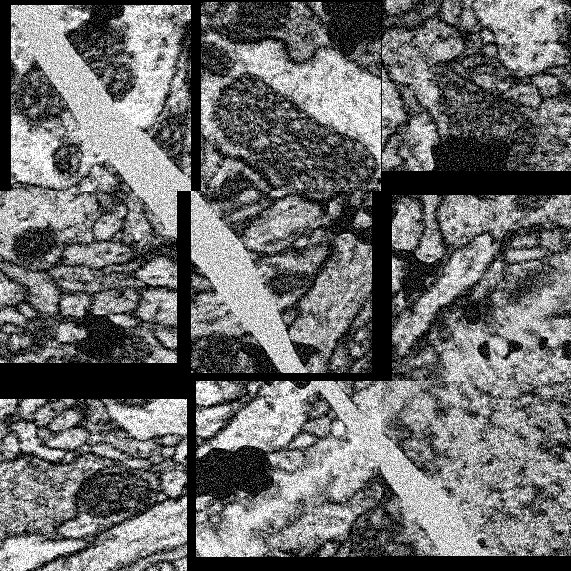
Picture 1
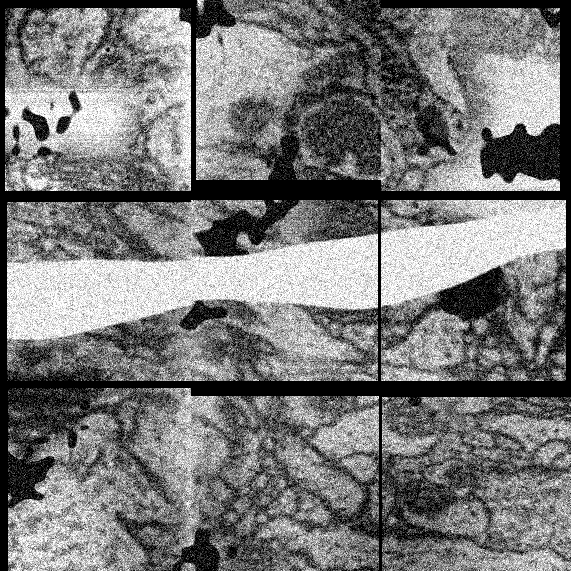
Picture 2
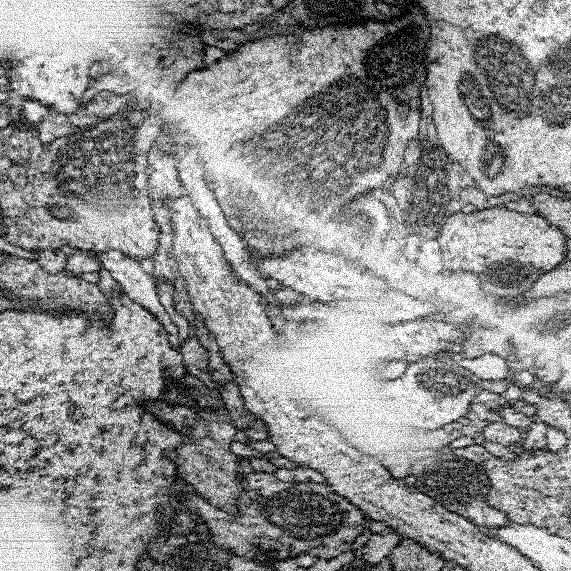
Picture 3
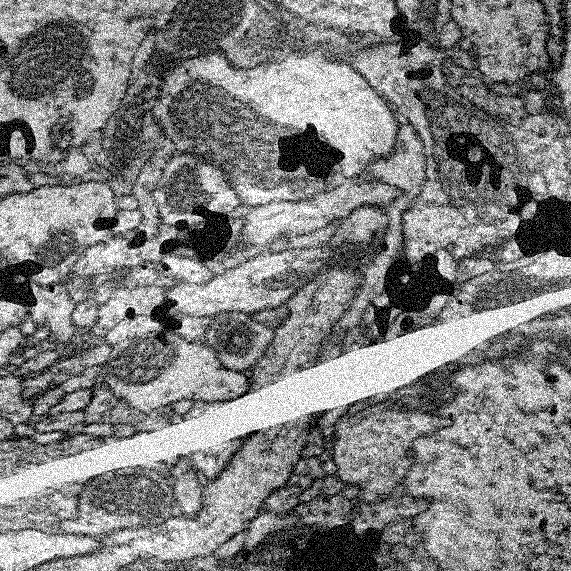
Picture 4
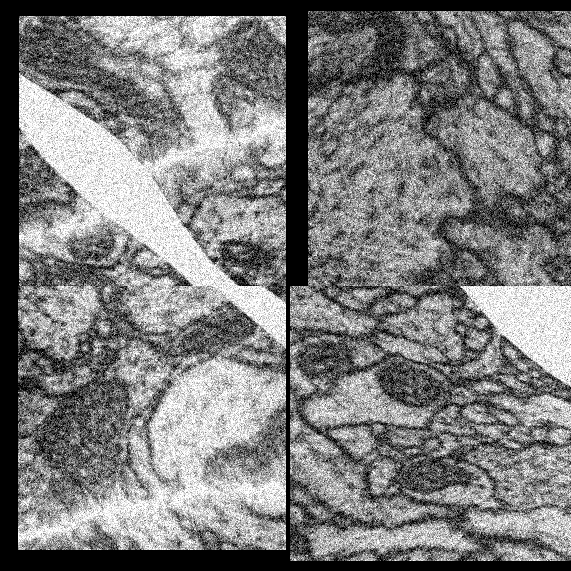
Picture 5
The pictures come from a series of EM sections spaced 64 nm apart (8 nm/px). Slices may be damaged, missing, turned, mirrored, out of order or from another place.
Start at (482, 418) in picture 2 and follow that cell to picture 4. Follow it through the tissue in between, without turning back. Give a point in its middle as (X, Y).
(0, 399)

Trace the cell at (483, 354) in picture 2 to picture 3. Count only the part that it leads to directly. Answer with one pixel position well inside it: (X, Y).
(479, 342)

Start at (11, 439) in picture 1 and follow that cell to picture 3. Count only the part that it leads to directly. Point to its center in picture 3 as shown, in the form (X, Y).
(557, 440)

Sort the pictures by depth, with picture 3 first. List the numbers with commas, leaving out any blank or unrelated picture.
3, 1, 4, 5, 2

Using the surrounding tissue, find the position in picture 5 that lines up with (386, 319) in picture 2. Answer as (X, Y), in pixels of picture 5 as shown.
(381, 287)

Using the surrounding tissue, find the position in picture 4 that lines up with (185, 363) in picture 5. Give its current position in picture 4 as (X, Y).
(351, 67)

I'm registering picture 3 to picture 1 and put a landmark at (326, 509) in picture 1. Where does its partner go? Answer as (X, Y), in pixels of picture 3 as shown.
(230, 511)

